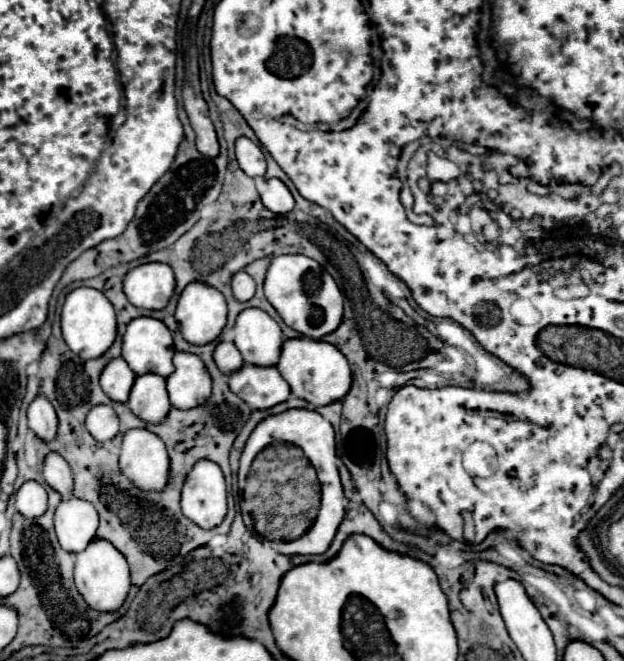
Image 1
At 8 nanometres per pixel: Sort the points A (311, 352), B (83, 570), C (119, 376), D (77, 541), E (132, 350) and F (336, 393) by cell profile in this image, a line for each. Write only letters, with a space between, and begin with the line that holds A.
A F
B
C
D
E

